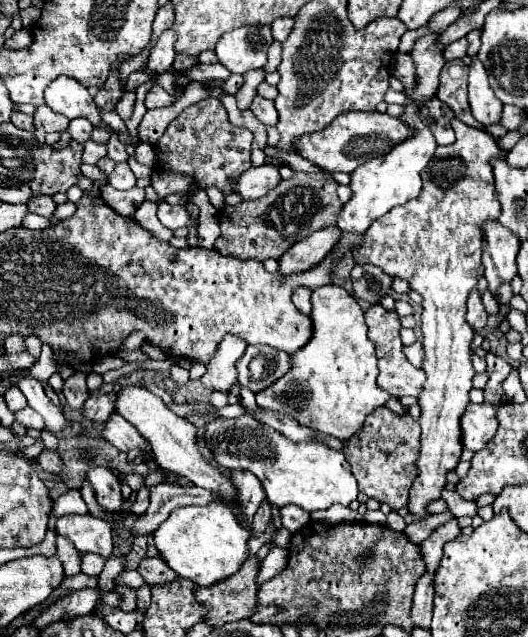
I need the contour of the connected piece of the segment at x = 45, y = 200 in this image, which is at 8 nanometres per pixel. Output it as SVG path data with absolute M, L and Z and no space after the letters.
M32 196L32 200L28 200L28 210L34 214L40 214L40 216L46 216L46 218L52 216L54 208L56 208L56 204L50 196Z

